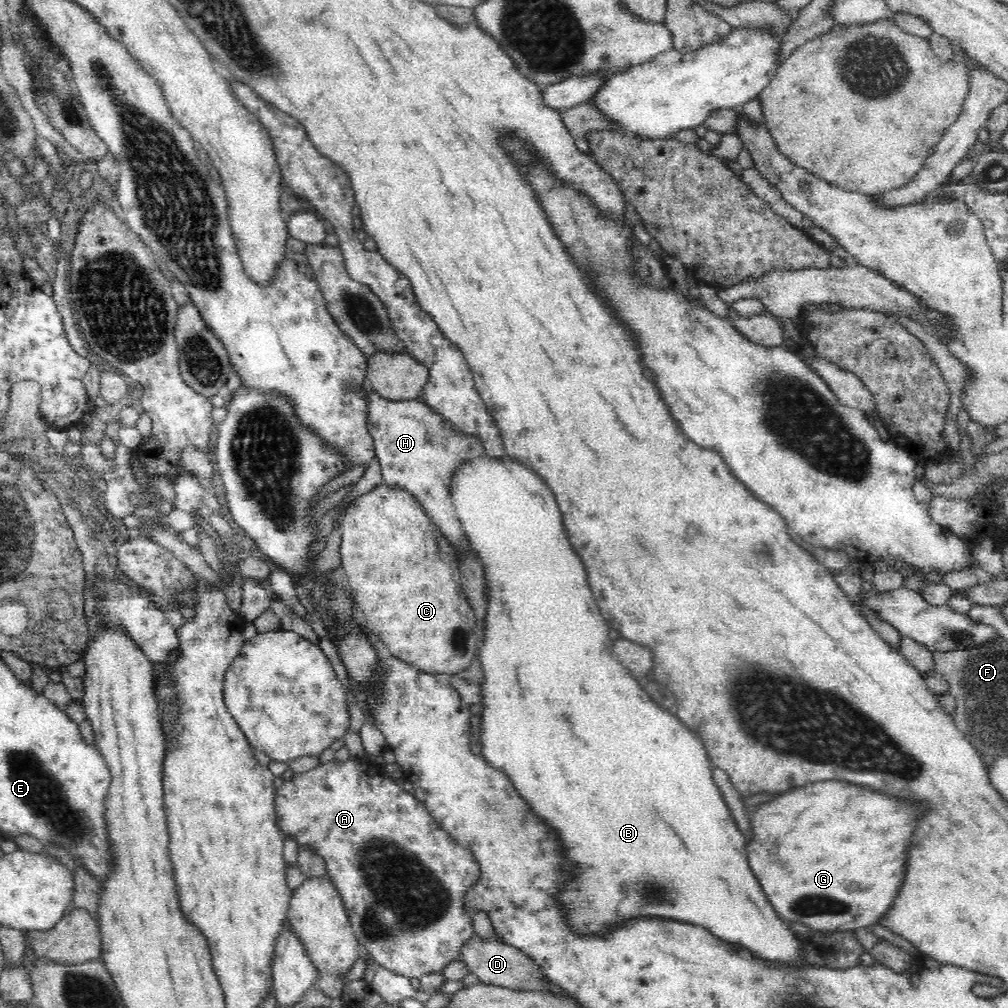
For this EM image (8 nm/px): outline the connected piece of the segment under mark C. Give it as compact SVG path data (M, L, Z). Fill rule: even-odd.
M378 485L349 505L341 520L340 529L341 565L357 602L359 622L365 620L367 627L372 628L373 634L379 638L386 651L420 671L447 679L468 668L478 652L479 636L474 610L464 596L458 564L450 554L442 554L438 542L434 540L432 524L422 506L414 500L414 495L404 489Z

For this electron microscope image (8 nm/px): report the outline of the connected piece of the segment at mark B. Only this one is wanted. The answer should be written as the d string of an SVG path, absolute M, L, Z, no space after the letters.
M476 458L472 462L460 465L452 478L452 496L456 504L458 518L462 520L462 528L476 550L490 588L488 602L488 618L485 624L484 646L480 652L480 662L484 670L483 710L481 724L481 741L484 758L502 772L508 774L517 791L531 804L537 816L543 818L552 828L559 832L559 837L565 846L571 862L577 864L579 875L570 883L560 896L560 903L570 911L570 925L578 935L598 935L609 932L614 926L628 921L636 916L658 916L658 918L673 919L684 924L692 924L706 928L713 936L728 944L741 944L761 962L770 962L775 966L788 970L804 970L811 966L808 955L799 934L789 927L788 920L782 920L768 898L764 898L762 887L748 864L746 838L736 826L731 810L726 805L722 793L712 779L714 766L702 739L688 730L675 714L661 709L650 699L648 692L638 684L636 678L629 672L614 654L613 641L608 637L610 626L604 624L605 618L592 596L588 586L588 576L580 556L574 554L566 530L562 526L562 514L556 504L552 490L526 466L512 462L496 462L492 458Z

